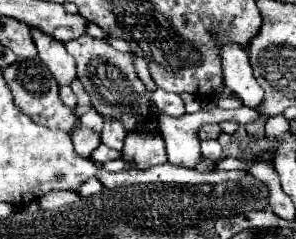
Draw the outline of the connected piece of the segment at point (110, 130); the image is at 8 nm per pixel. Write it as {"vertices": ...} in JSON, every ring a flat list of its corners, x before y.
{"vertices":[[106,120,106,122,104,122,104,130,102,130,102,134,100,134,102,144,110,146,112,150,122,150,124,138,126,138,126,132,124,132,120,120]]}

